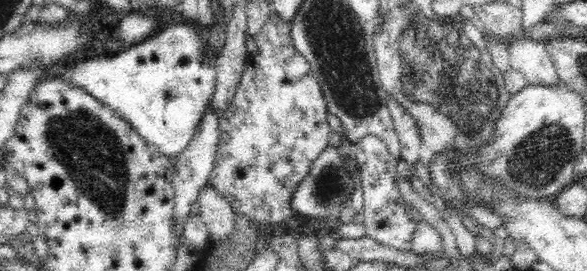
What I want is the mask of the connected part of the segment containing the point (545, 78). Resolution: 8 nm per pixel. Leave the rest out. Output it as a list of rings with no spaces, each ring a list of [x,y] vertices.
[[[518,36],[507,40],[506,44],[511,66],[523,73],[528,85],[553,88],[561,82],[544,41]]]

